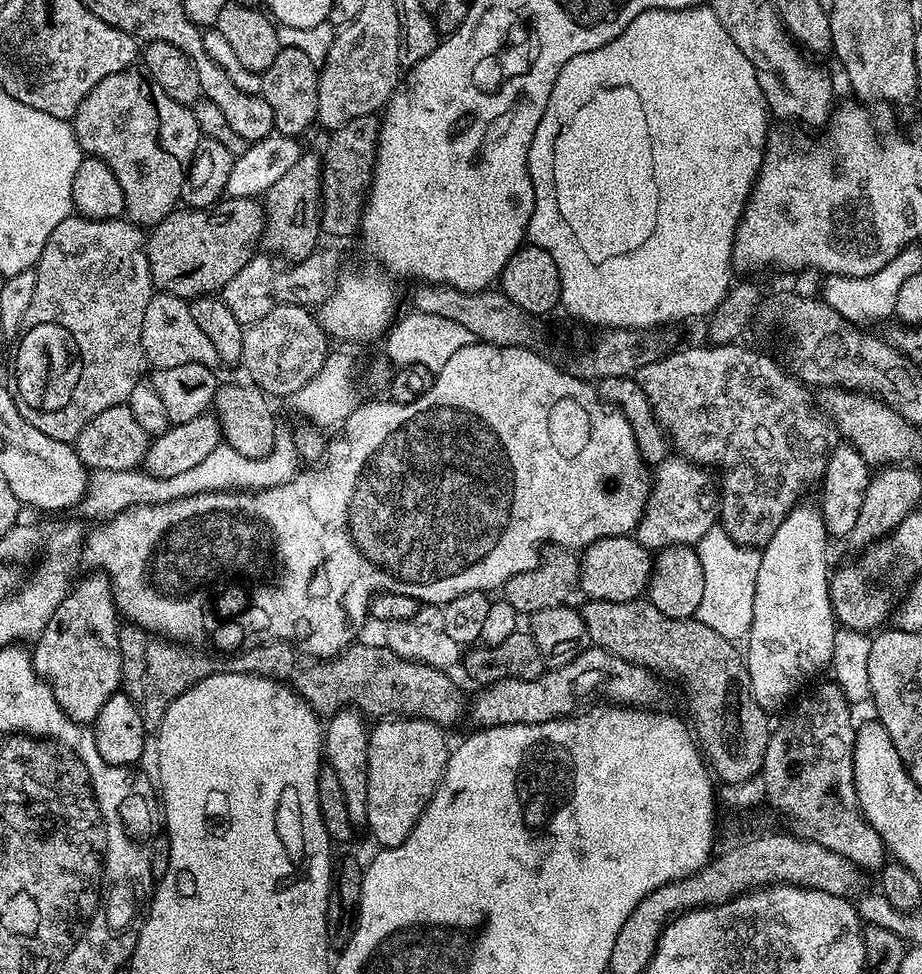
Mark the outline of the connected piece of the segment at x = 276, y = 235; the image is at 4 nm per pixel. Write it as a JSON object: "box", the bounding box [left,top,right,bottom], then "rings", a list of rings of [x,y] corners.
{"box":[262,151,322,262],"rings":[[[305,151],[294,162],[291,170],[286,170],[274,186],[263,197],[264,234],[262,244],[269,253],[288,262],[305,260],[317,251],[322,240],[320,231],[320,195],[322,194],[322,160],[319,155]]]}

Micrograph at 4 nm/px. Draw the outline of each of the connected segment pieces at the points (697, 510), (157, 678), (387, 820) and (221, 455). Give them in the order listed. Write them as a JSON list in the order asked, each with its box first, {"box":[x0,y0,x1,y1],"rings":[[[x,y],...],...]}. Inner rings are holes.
[{"box":[634,454,718,550],"rings":[[[679,454],[669,455],[668,459],[655,465],[652,490],[638,522],[634,538],[649,550],[671,548],[674,544],[696,546],[704,534],[718,524],[718,484],[707,467],[697,466]]]},{"box":[139,638,298,729],"rings":[[[160,638],[153,639],[148,645],[146,650],[146,686],[144,695],[139,701],[140,711],[144,714],[145,729],[159,729],[170,702],[174,702],[174,698],[178,698],[178,694],[182,694],[202,678],[213,676],[215,672],[241,672],[251,676],[269,676],[272,680],[283,681],[285,678],[291,677],[298,668],[298,663],[296,664],[297,649],[282,640],[257,644],[255,648],[244,648],[227,658],[220,659],[224,661],[203,660],[198,653],[187,652],[184,648],[187,647],[176,642],[165,642]]]},{"box":[367,718,450,848],"rings":[[[384,718],[379,721],[377,728],[373,727],[368,733],[368,823],[367,831],[372,831],[372,836],[377,840],[377,845],[385,848],[396,848],[402,842],[406,842],[406,838],[410,834],[410,830],[414,830],[414,826],[418,822],[418,818],[424,812],[424,808],[432,800],[432,795],[436,792],[436,787],[440,785],[442,774],[448,765],[448,754],[450,751],[450,743],[444,737],[445,729],[439,724],[435,724],[433,720],[425,720],[423,718]]]},{"box":[160,428,301,502],"rings":[[[280,428],[275,434],[274,446],[270,454],[264,459],[248,458],[229,444],[222,442],[214,448],[213,453],[193,469],[174,474],[173,477],[160,478],[160,488],[164,490],[164,502],[168,502],[168,496],[172,496],[172,501],[176,501],[178,498],[192,497],[194,494],[206,492],[246,489],[260,491],[276,485],[284,485],[299,472],[301,462],[291,431]]]}]

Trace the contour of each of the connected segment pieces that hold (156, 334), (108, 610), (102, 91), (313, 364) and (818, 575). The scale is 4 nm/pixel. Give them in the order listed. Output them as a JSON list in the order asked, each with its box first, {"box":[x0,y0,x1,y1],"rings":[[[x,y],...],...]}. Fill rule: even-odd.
[{"box":[142,291,220,369],"rings":[[[157,291],[150,298],[150,306],[146,306],[146,318],[142,318],[142,350],[145,361],[152,364],[153,369],[186,366],[190,362],[209,366],[220,364],[214,342],[206,338],[198,322],[194,322],[194,314],[190,314],[189,301],[168,292]]]},{"box":[31,570,122,722],"rings":[[[92,570],[87,574],[89,576],[85,580],[79,579],[73,583],[58,610],[51,615],[46,628],[35,638],[36,648],[31,649],[32,664],[37,674],[43,676],[52,687],[54,699],[59,702],[71,720],[81,722],[95,721],[98,710],[106,706],[106,698],[110,698],[122,688],[122,654],[118,642],[121,625],[116,624],[118,613],[116,602],[112,599],[112,582],[99,570]]]},{"box":[70,66,202,226],"rings":[[[133,66],[118,74],[110,74],[110,78],[102,78],[102,82],[86,94],[70,123],[76,131],[80,151],[96,156],[114,170],[114,178],[118,178],[118,186],[122,186],[126,216],[131,223],[155,226],[177,211],[184,195],[188,167],[202,147],[202,133],[189,105],[174,102],[174,98],[170,98],[170,94],[166,94],[166,90],[162,90],[162,86],[158,86],[147,71]]]},{"box":[242,304,330,398],"rings":[[[283,304],[274,306],[266,318],[247,325],[242,338],[242,368],[249,372],[251,383],[262,389],[269,398],[284,396],[291,398],[326,362],[330,351],[329,333],[324,331],[323,323],[311,316],[309,309],[302,304]]]},{"box":[746,506,838,714],"rings":[[[798,506],[785,518],[782,526],[778,526],[778,530],[774,530],[774,534],[768,539],[768,543],[763,545],[760,553],[761,565],[758,569],[757,588],[754,590],[753,622],[749,627],[746,637],[746,644],[748,644],[748,652],[746,648],[746,659],[748,661],[750,686],[752,687],[754,698],[758,702],[758,706],[762,706],[765,712],[769,714],[775,714],[811,676],[818,675],[823,668],[825,671],[831,665],[832,655],[834,654],[834,636],[838,629],[838,621],[835,612],[832,611],[832,595],[828,589],[830,579],[828,543],[830,543],[830,537],[824,528],[824,520],[820,517],[819,507],[812,506],[812,508],[803,508],[803,506]]]}]

